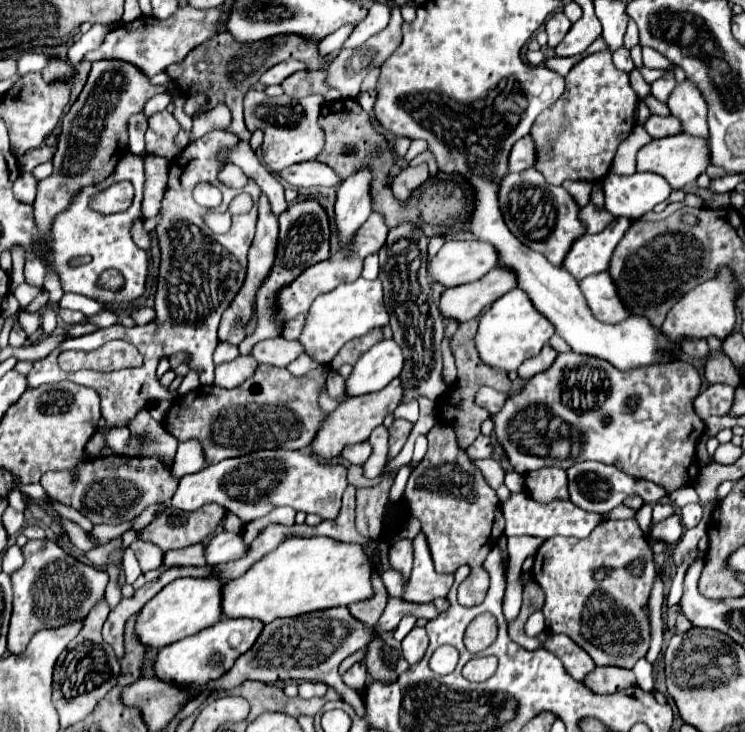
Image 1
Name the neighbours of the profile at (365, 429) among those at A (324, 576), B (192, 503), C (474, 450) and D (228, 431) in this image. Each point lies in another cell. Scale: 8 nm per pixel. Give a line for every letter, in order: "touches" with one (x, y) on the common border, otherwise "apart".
A: apart
B: touches (318, 457)
C: apart
D: touches (319, 431)

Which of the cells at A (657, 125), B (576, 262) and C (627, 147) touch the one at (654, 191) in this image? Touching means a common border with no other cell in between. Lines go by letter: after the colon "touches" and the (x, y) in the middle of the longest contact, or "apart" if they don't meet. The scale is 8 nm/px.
A: apart
B: touches (625, 217)
C: touches (623, 174)

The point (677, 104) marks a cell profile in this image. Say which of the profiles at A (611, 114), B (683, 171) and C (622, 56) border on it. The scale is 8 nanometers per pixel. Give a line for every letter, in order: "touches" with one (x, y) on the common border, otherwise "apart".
A: apart
B: touches (695, 135)
C: apart

